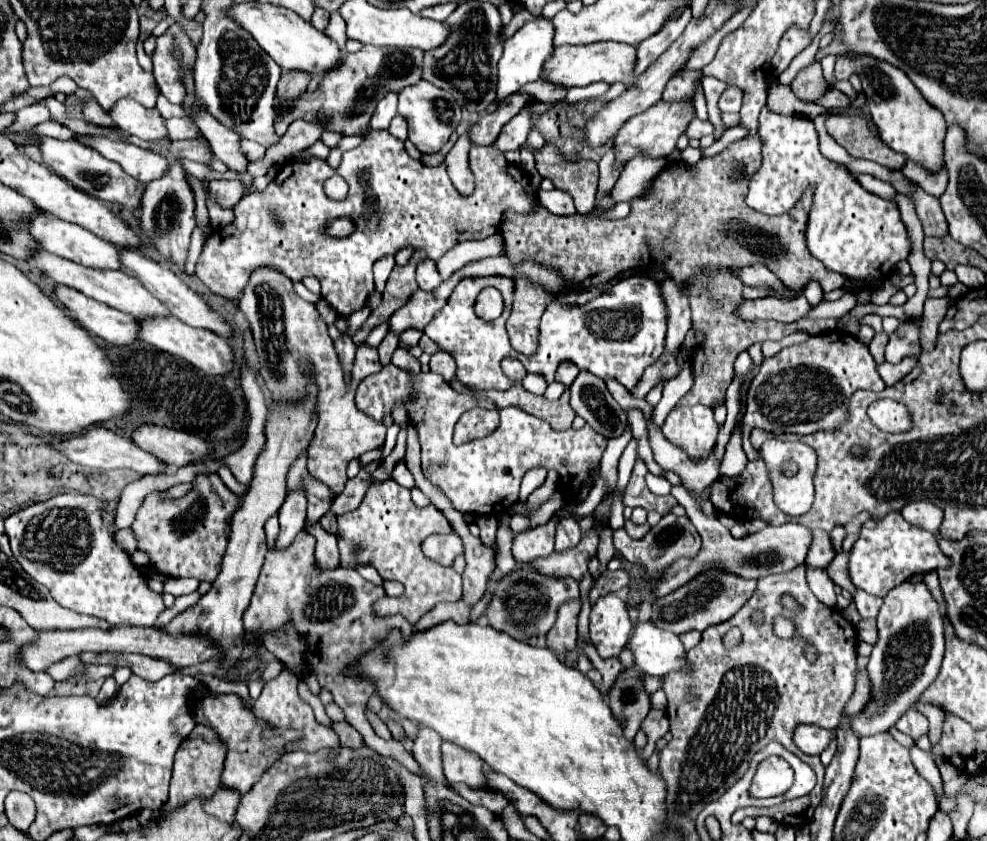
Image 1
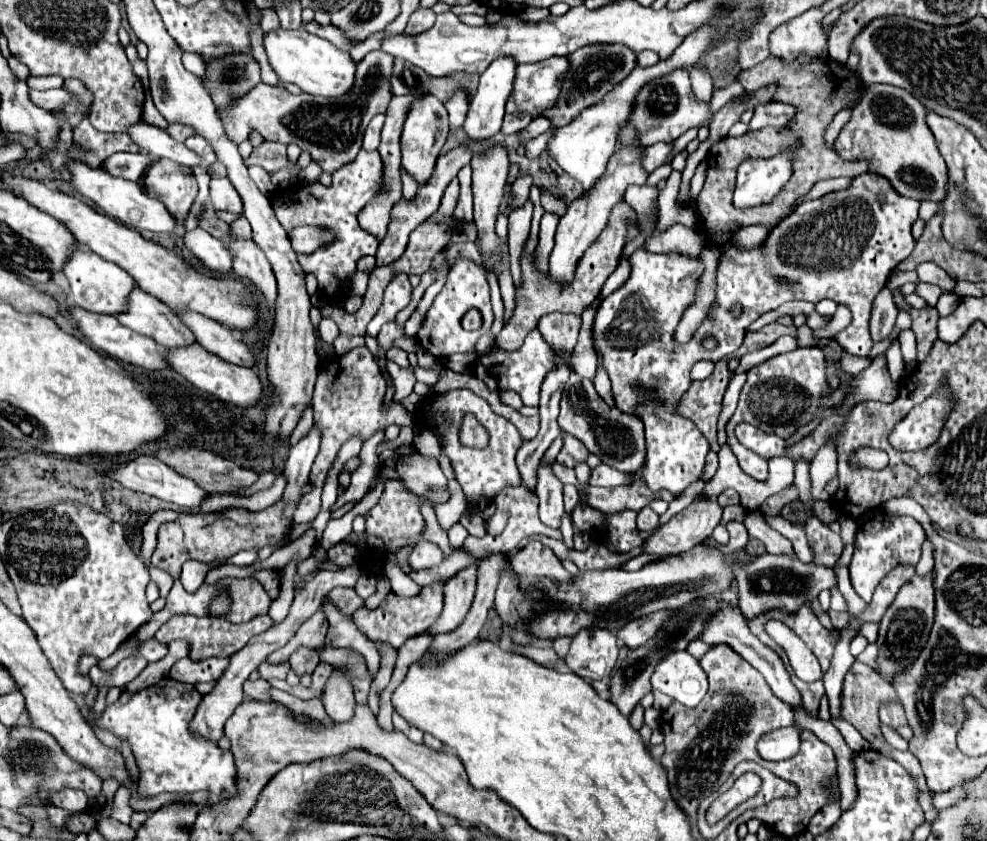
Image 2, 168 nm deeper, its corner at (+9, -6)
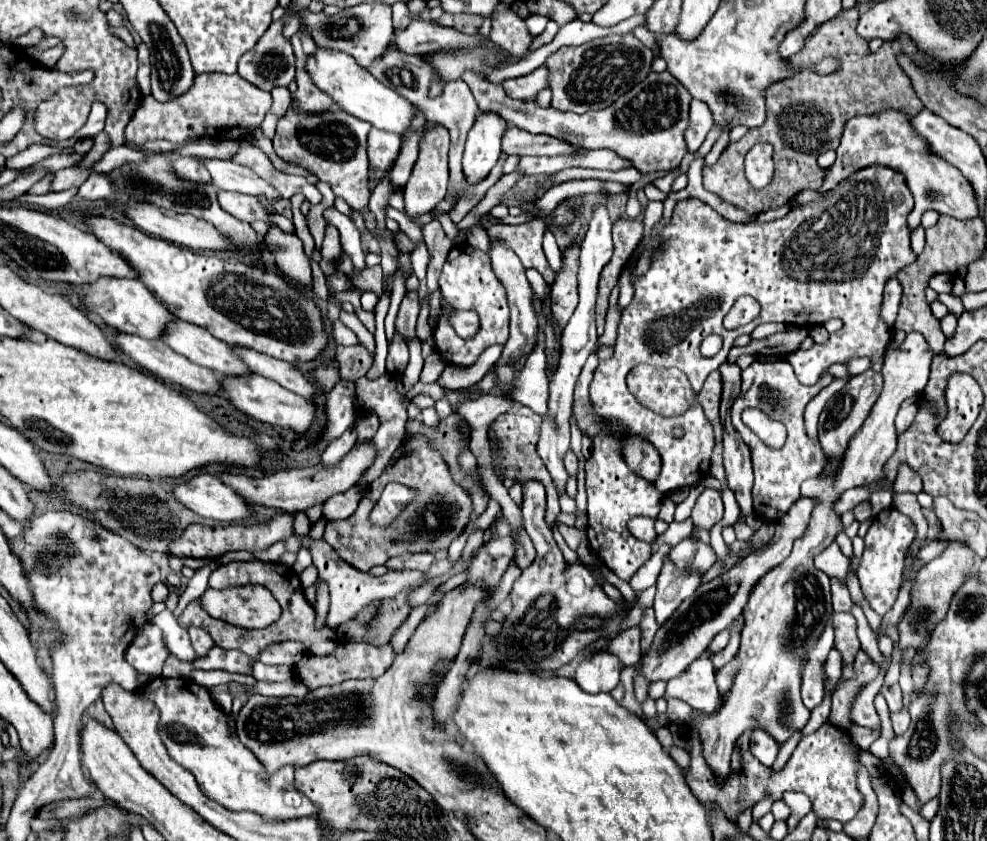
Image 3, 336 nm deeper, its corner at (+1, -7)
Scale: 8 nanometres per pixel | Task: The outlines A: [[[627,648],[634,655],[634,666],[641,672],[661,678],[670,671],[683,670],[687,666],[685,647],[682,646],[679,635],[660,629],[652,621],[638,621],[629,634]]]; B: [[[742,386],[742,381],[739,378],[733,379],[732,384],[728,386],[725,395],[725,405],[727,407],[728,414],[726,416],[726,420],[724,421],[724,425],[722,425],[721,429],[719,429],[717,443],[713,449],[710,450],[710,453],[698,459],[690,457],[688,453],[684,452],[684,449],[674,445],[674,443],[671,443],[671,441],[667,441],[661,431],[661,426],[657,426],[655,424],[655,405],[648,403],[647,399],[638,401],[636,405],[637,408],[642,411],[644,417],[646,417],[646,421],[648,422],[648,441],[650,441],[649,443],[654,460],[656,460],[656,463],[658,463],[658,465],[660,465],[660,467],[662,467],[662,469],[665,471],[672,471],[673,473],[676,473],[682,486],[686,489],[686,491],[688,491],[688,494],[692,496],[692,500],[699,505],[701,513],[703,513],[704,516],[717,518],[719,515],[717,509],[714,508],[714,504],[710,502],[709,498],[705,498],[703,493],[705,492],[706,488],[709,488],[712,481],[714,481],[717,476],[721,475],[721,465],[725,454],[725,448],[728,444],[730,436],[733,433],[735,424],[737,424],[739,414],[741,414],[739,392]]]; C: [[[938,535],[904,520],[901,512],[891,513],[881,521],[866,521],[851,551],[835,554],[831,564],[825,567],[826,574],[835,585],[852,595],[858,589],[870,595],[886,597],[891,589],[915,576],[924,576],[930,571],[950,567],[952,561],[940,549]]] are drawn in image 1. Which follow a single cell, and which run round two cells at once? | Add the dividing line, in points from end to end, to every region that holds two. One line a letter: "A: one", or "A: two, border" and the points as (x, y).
A: one
B: one
C: two, border (849, 552), (847, 573), (849, 579), (858, 588)

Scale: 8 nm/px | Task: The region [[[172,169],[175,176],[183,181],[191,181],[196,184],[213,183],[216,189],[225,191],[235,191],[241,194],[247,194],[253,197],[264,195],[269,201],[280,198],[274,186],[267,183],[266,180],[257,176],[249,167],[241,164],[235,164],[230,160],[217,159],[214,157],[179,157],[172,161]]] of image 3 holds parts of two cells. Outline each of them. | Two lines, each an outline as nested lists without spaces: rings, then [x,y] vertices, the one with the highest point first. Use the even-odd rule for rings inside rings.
[[[179,157],[171,163],[173,173],[183,181],[191,181],[196,184],[212,183],[209,171],[196,160],[196,157]]]
[[[196,157],[196,160],[209,171],[216,189],[240,192],[253,197],[264,195],[269,201],[280,198],[274,186],[261,179],[245,165],[241,166],[230,160],[214,157]]]

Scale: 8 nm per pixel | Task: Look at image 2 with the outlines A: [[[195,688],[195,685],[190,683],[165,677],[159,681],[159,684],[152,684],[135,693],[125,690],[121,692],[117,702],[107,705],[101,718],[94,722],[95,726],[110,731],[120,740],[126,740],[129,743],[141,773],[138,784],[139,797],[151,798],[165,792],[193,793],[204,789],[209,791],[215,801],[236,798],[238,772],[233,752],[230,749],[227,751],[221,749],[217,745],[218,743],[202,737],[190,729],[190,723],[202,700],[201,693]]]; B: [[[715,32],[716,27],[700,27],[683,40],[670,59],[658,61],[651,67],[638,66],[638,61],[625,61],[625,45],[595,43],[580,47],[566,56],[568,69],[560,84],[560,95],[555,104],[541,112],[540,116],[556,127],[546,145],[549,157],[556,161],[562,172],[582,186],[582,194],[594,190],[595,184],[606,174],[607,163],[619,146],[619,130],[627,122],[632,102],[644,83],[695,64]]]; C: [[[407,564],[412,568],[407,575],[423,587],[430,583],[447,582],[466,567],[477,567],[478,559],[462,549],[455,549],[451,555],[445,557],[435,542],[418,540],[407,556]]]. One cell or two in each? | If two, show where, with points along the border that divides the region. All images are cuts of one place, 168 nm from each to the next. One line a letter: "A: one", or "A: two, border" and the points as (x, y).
A: one
B: two, border (637, 65), (600, 101), (594, 105), (587, 106), (569, 122), (556, 128)
C: two, border (444, 556), (437, 564), (412, 570)

